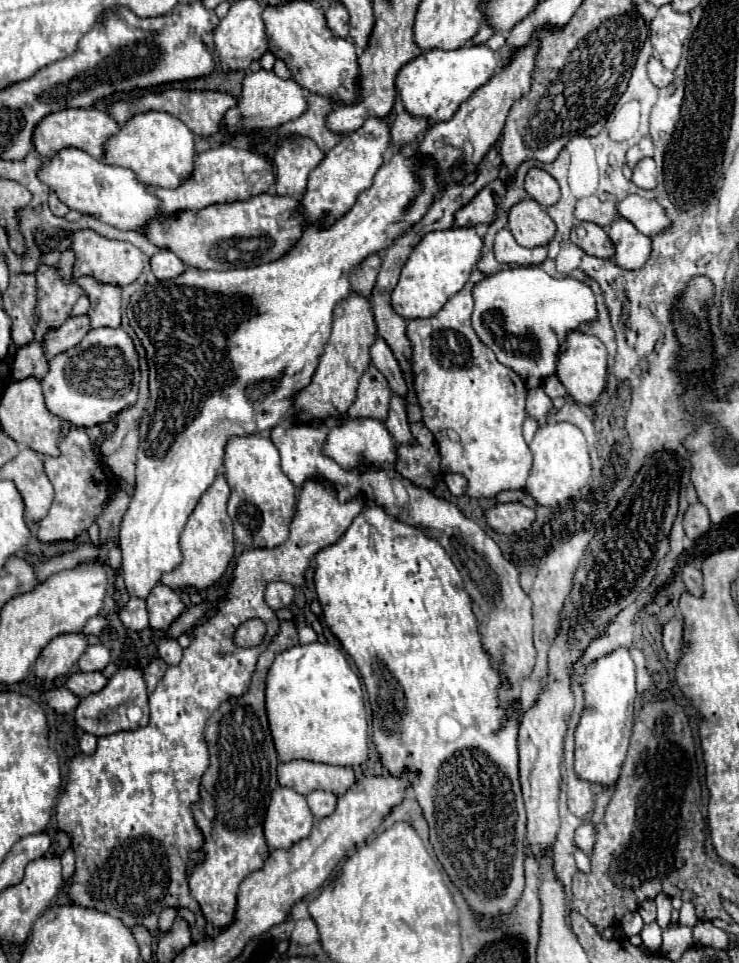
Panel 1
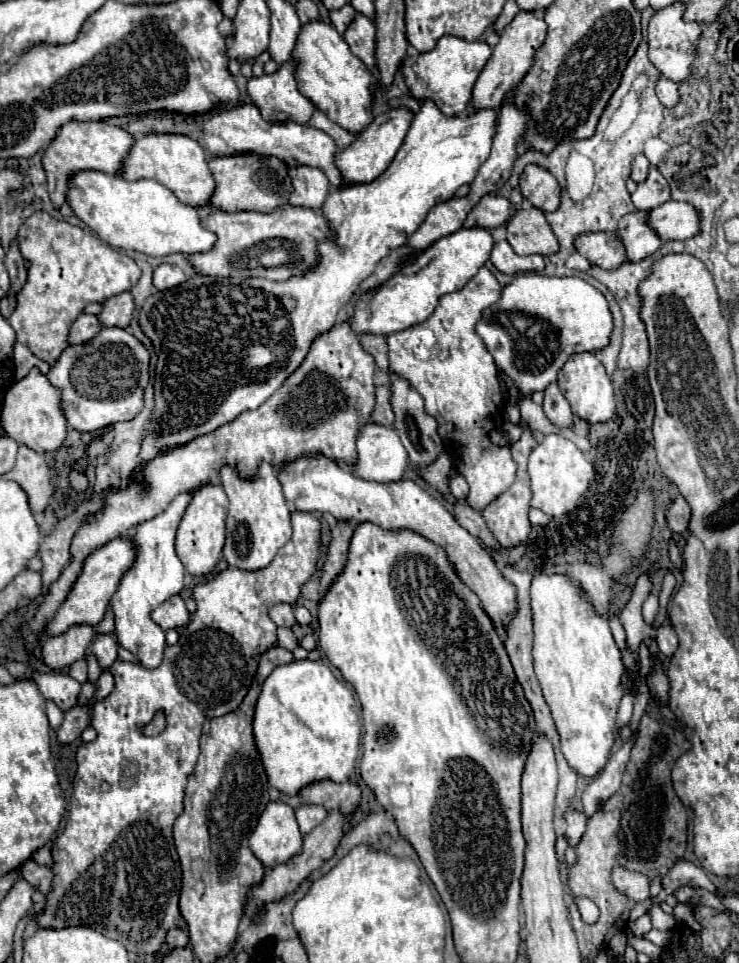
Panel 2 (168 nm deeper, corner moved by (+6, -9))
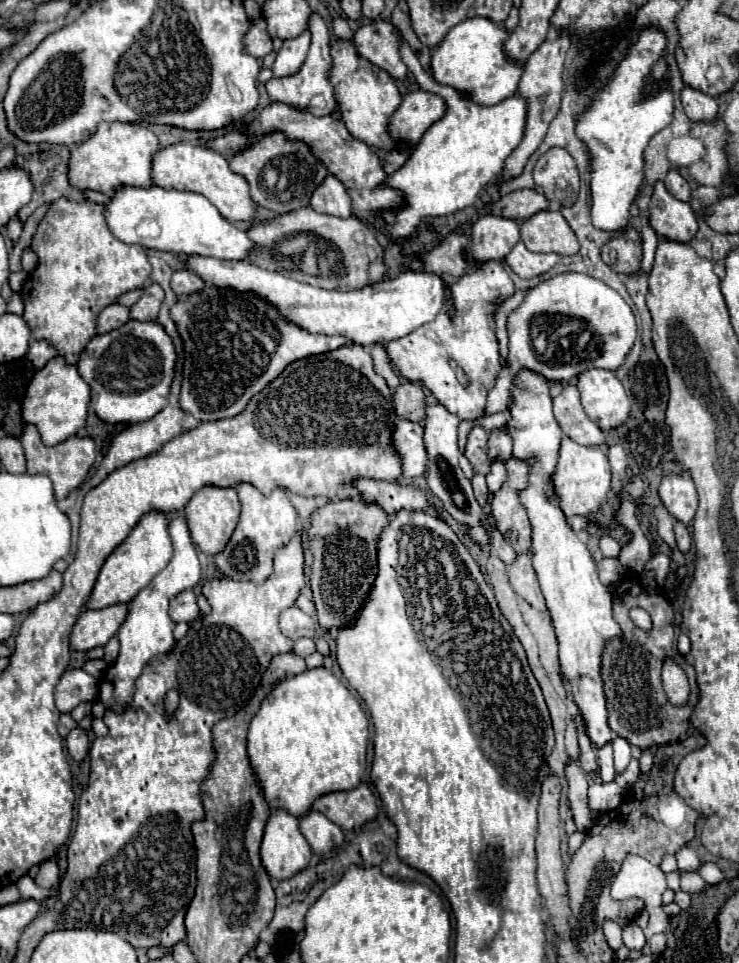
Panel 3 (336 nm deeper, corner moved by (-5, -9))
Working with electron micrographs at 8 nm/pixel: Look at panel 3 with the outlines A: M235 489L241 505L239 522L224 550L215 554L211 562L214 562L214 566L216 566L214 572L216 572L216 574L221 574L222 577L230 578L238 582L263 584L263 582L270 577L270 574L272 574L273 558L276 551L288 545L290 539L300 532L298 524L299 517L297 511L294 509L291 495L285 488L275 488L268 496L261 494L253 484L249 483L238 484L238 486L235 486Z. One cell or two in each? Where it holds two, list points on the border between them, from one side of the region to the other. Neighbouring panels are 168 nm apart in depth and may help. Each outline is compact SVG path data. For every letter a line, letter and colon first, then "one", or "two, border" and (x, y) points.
A: one

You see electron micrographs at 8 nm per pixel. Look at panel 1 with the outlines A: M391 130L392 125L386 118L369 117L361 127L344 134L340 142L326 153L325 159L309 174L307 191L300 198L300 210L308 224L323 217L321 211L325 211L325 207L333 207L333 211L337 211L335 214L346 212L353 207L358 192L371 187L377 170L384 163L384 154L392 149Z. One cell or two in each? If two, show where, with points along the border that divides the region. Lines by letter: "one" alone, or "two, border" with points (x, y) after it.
A: one

